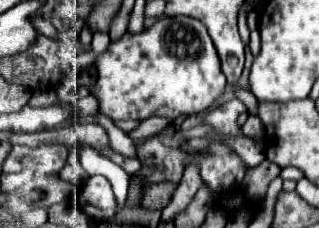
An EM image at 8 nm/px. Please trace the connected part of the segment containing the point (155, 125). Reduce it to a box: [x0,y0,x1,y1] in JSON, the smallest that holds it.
[129,115,169,141]

